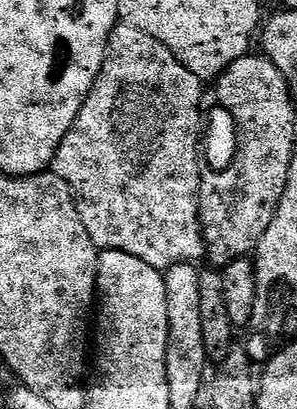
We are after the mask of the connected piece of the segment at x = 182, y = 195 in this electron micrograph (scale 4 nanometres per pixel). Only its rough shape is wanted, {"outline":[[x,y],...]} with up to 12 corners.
{"outline":[[115,26],[52,164],[95,248],[201,256],[200,87]]}

